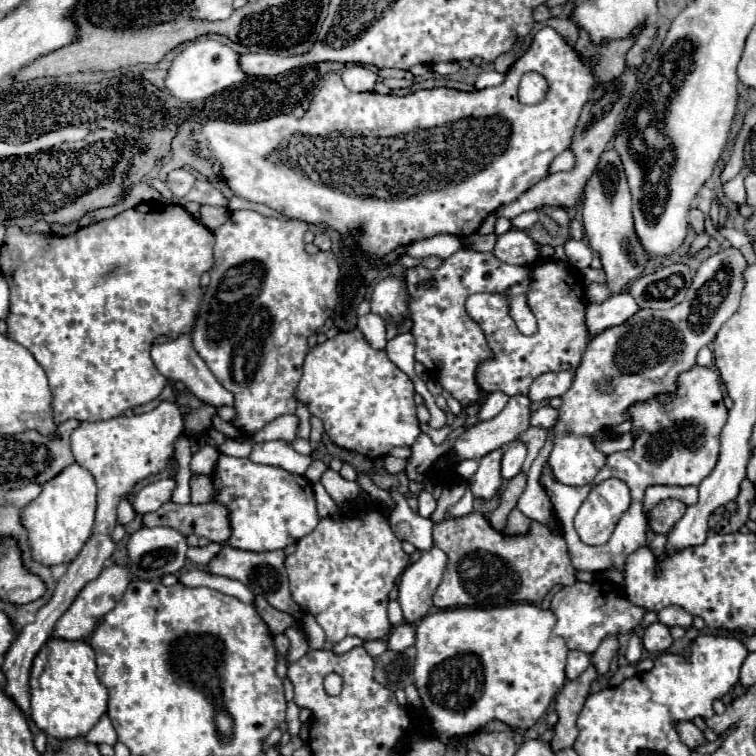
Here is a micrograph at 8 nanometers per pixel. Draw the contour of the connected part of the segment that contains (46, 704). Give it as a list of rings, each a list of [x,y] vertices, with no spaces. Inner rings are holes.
[[[50,639],[34,659],[30,673],[32,719],[46,733],[60,741],[86,735],[106,713],[108,691],[96,677],[94,651],[88,643]]]

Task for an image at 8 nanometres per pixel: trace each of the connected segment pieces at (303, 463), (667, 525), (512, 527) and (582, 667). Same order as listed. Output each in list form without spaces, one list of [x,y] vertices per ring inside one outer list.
[[[276,439],[276,441],[254,445],[254,449],[250,453],[250,461],[260,463],[260,465],[280,467],[280,469],[286,469],[288,473],[304,475],[304,471],[312,463],[312,457],[310,455],[300,455],[292,449],[292,445],[288,441]]]
[[[664,499],[646,515],[648,527],[654,533],[668,535],[668,531],[680,521],[684,511],[686,511],[686,505],[682,501],[678,501],[678,499]]]
[[[512,509],[508,515],[508,525],[506,525],[504,533],[506,535],[512,535],[512,533],[522,535],[524,531],[528,531],[528,527],[530,527],[530,519],[526,515],[522,515],[518,509]]]
[[[582,651],[568,653],[568,661],[566,661],[566,677],[568,679],[580,677],[588,667],[590,667],[590,655],[586,655]]]

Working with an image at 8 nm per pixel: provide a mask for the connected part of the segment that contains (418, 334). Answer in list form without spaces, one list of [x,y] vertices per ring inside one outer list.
[[[460,249],[452,257],[448,257],[438,269],[426,269],[422,265],[410,267],[406,269],[406,283],[408,283],[408,293],[412,295],[412,321],[414,321],[412,335],[416,341],[416,361],[420,361],[428,369],[428,373],[436,377],[436,381],[446,391],[450,391],[452,397],[458,399],[462,405],[464,405],[464,399],[480,399],[480,391],[476,391],[476,363],[480,363],[480,359],[486,359],[490,351],[480,325],[468,319],[466,307],[464,307],[468,295],[484,293],[484,291],[504,291],[512,299],[510,311],[518,329],[526,335],[536,333],[536,319],[528,309],[528,305],[524,303],[524,291],[528,289],[528,267],[508,265],[500,261],[492,251],[478,253],[478,251]]]

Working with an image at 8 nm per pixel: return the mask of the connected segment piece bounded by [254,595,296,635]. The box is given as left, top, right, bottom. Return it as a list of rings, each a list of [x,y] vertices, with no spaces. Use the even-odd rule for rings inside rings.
[[[256,595],[256,597],[254,597],[254,607],[256,607],[258,615],[266,621],[268,629],[270,629],[274,635],[276,635],[276,633],[284,633],[288,627],[296,625],[296,621],[294,621],[292,615],[282,613],[282,611],[270,607],[268,601],[266,601],[262,595]]]

